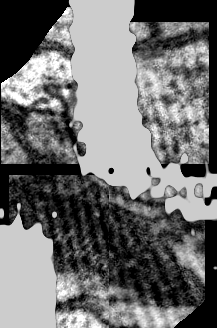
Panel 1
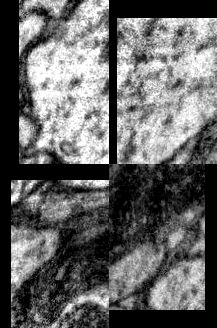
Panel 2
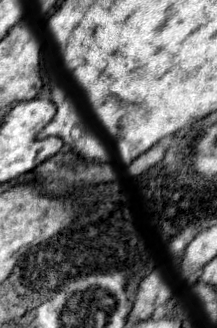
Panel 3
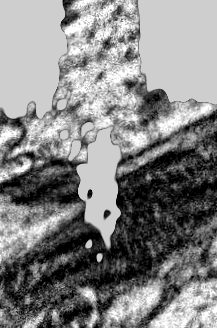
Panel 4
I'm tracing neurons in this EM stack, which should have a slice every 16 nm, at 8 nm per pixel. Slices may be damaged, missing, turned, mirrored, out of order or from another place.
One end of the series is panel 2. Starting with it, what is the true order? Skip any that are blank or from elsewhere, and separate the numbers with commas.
2, 1, 3, 4

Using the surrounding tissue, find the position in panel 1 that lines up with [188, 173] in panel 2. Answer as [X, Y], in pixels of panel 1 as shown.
[138, 264]

